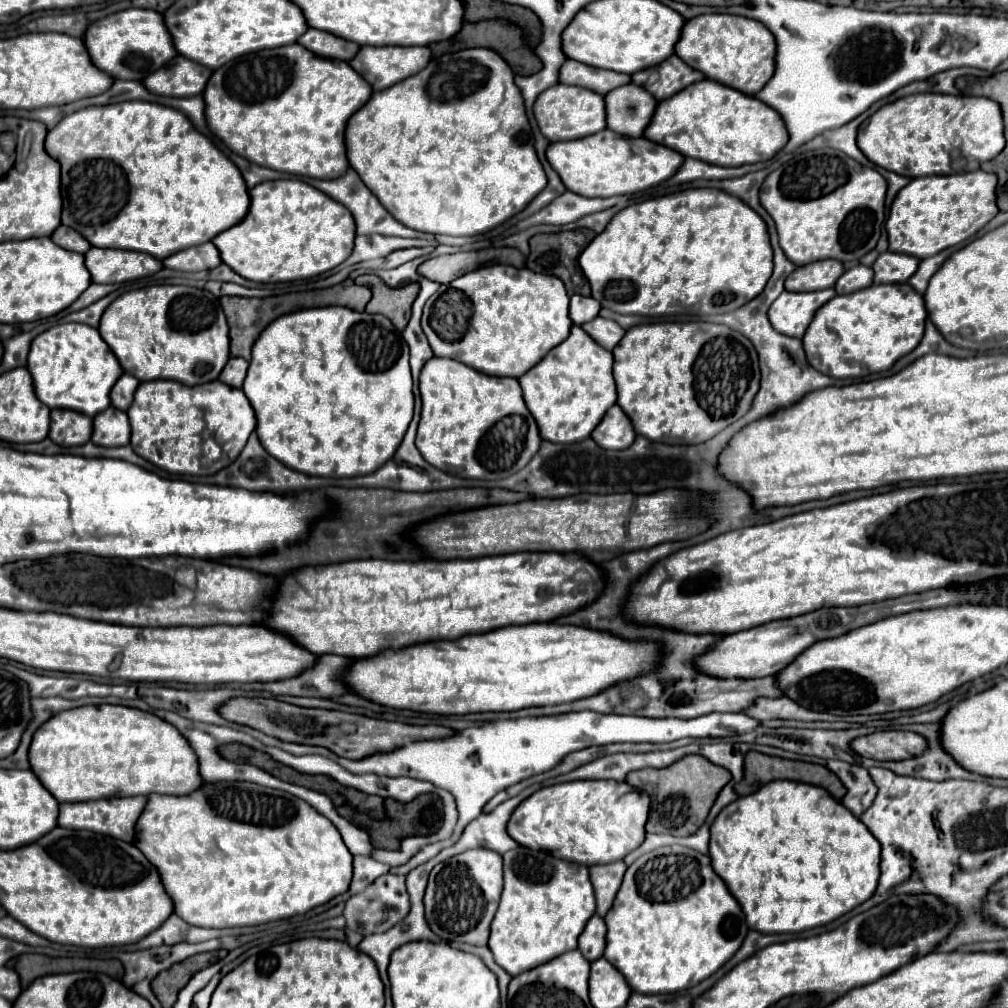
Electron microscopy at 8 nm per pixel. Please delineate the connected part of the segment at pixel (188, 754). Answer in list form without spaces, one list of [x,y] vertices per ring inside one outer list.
[[[83,706],[49,718],[33,736],[29,762],[59,802],[115,796],[187,796],[203,786],[197,754],[181,732],[151,712],[127,706]]]

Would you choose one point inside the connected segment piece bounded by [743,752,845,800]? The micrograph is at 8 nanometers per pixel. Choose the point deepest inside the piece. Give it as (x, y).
(759, 768)

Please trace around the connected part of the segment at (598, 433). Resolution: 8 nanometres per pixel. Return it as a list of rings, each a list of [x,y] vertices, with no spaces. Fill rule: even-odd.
[[[615,404],[591,432],[591,438],[605,450],[625,450],[631,446],[631,442],[635,442],[635,430],[631,426],[631,420]]]

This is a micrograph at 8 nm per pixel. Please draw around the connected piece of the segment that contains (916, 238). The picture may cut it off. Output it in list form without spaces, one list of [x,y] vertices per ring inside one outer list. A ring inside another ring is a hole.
[[[983,170],[913,178],[899,190],[889,212],[889,250],[922,260],[971,238],[999,212],[995,204],[995,186],[997,176]]]

